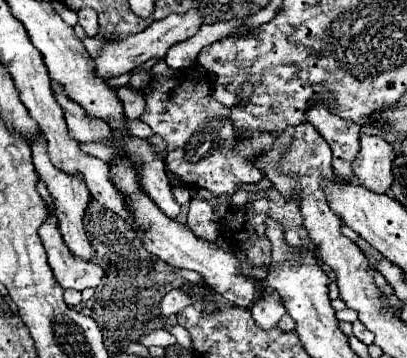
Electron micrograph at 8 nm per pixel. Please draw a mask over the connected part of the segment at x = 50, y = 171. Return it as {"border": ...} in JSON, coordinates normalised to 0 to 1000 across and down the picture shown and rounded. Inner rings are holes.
{"border":[[[86,374],[76,385],[76,419],[81,419],[81,458],[86,458],[86,475],[101,497],[101,508],[115,520],[115,536],[125,547],[125,564],[130,564],[130,603],[140,609],[140,637],[160,670],[160,682],[170,687],[170,698],[184,709],[184,715],[199,715],[209,726],[224,726],[229,715],[229,687],[219,682],[214,659],[209,659],[209,642],[204,642],[204,603],[209,603],[209,581],[219,570],[219,531],[204,508],[204,497],[194,486],[165,486],[165,480],[150,480],[145,469],[135,469],[120,447],[120,430],[115,430],[115,397],[101,374]]]}

